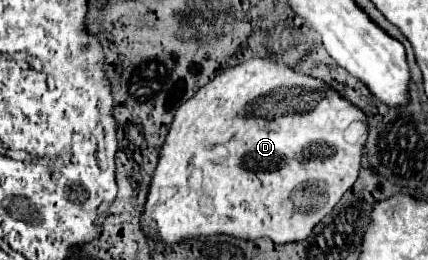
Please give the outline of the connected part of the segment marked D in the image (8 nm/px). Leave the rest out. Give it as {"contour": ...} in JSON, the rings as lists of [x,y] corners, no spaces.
{"contour":[[[268,58],[246,60],[244,64],[238,64],[218,74],[212,82],[202,86],[190,100],[186,100],[186,104],[182,104],[176,110],[172,126],[164,138],[164,144],[160,146],[158,166],[148,184],[148,194],[146,194],[144,210],[140,216],[140,224],[144,230],[158,232],[160,240],[170,240],[170,244],[186,242],[188,238],[206,238],[212,234],[230,234],[234,238],[244,238],[244,240],[270,238],[274,244],[306,240],[312,228],[332,210],[332,206],[336,206],[342,194],[358,178],[358,168],[360,168],[360,158],[362,158],[362,148],[364,148],[366,138],[368,138],[366,116],[356,106],[340,98],[338,92],[332,90],[322,80],[298,74],[290,70],[286,64],[278,64]]]}

